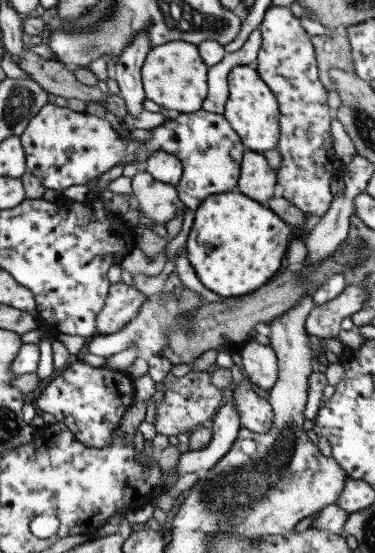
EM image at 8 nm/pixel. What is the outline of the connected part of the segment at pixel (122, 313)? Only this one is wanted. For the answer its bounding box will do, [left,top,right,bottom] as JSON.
[94,281,146,335]

